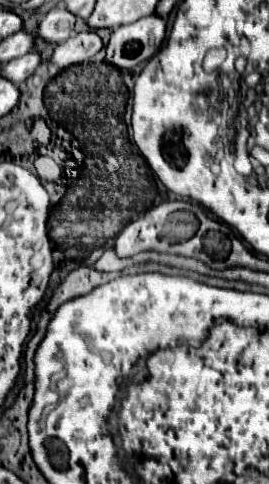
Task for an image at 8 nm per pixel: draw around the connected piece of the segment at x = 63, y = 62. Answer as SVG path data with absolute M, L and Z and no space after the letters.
M90 30L90 32L72 34L66 42L54 48L54 54L50 56L50 66L62 70L74 64L82 64L84 60L92 58L100 48L102 48L102 40L96 32Z

